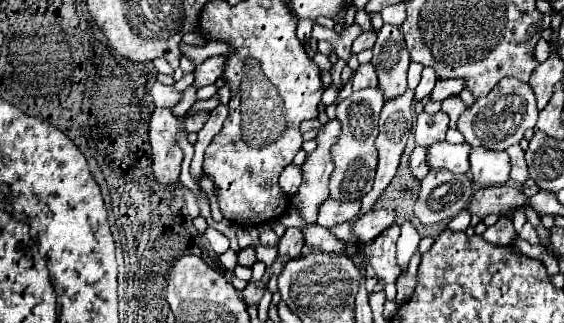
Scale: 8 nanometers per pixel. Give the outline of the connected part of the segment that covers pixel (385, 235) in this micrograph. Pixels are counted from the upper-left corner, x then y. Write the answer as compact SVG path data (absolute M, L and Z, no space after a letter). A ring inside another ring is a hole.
M391 225L369 243L357 243L353 249L365 263L371 263L379 281L395 283L399 267L395 261L395 243L399 239L399 225Z

